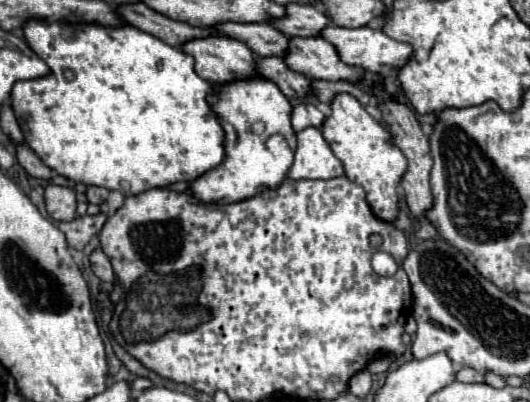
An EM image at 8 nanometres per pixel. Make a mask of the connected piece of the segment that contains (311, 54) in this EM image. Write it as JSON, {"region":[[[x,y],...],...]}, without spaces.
{"region":[[[290,37],[290,49],[282,59],[290,69],[310,79],[362,79],[362,69],[342,63],[336,49],[322,37]]]}

